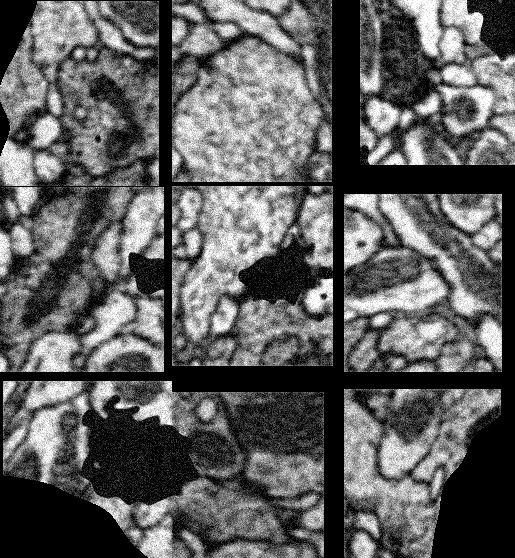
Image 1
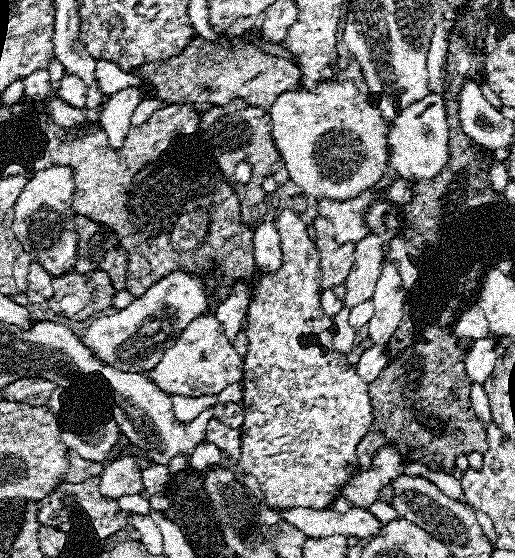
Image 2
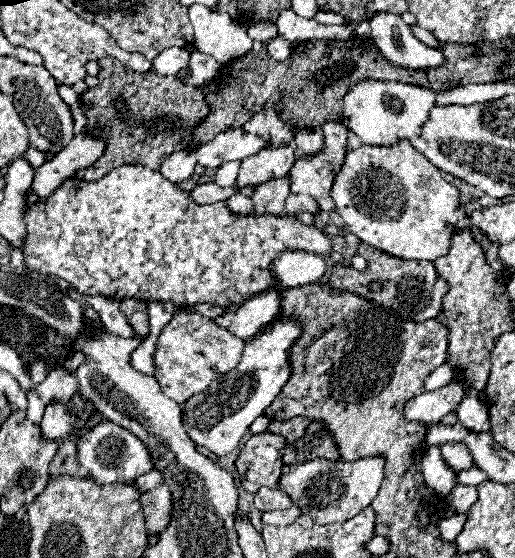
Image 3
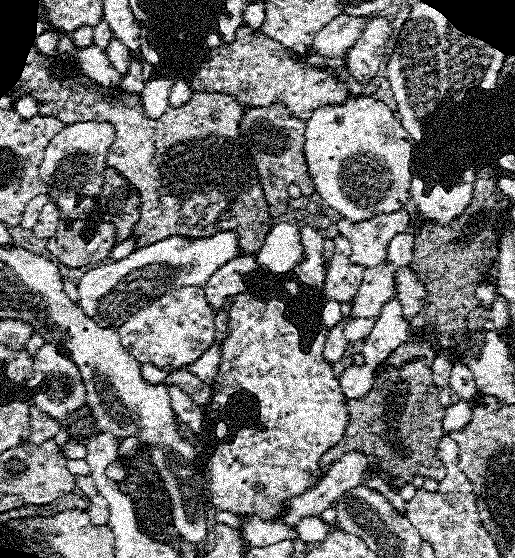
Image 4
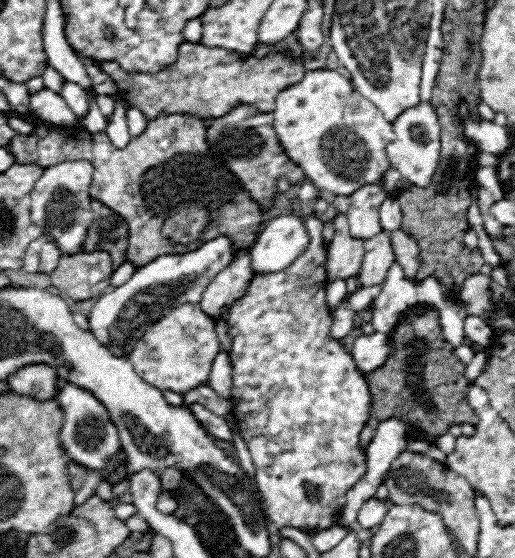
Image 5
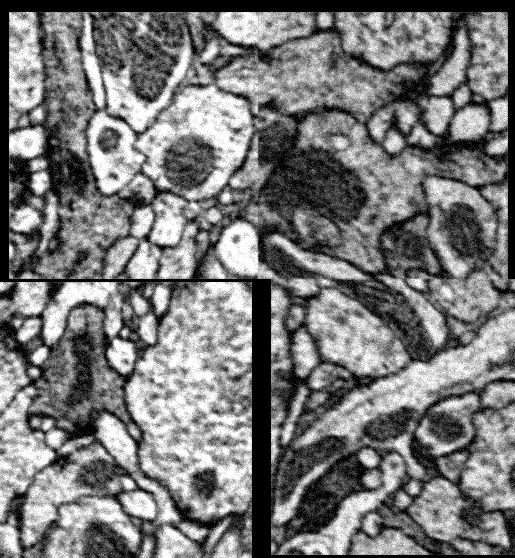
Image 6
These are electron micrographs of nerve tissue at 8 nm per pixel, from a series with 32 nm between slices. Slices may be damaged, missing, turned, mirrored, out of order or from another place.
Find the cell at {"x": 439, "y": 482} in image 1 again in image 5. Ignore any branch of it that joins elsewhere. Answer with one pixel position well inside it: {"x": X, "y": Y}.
{"x": 0, "y": 159}

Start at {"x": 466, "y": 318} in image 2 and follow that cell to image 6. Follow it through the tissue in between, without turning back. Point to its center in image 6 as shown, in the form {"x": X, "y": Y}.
{"x": 32, "y": 328}

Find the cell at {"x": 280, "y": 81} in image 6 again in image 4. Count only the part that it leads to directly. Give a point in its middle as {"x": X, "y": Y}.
{"x": 254, "y": 68}

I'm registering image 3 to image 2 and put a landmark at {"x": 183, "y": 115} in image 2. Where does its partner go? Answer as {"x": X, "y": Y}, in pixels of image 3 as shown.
{"x": 435, "y": 336}

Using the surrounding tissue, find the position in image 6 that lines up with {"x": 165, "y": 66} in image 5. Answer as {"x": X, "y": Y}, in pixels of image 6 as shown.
{"x": 351, "y": 57}

